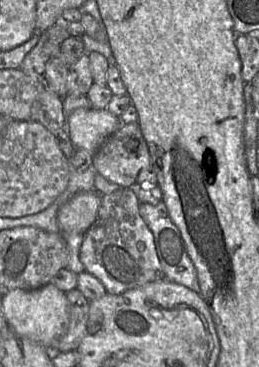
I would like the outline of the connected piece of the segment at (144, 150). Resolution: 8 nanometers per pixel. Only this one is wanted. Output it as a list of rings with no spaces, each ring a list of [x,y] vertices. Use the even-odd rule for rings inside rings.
[[[138,122],[120,126],[94,153],[93,166],[97,173],[121,188],[133,188],[140,171],[151,165],[151,157]],[[129,139],[139,142],[137,151],[126,149]]]

